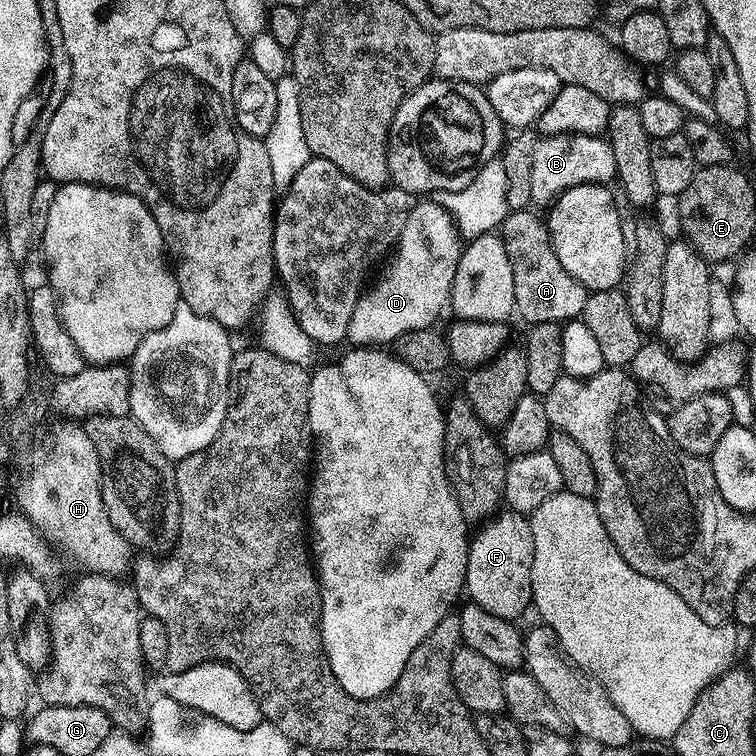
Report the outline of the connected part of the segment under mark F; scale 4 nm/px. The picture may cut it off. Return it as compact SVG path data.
M511 510L501 511L492 520L485 523L475 533L468 549L468 579L466 592L471 603L482 606L482 610L490 610L490 614L498 614L498 618L519 621L524 611L529 611L532 604L532 563L534 562L534 534L528 525L529 517Z

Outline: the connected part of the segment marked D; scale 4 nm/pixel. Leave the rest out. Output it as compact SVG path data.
M424 198L421 200L424 200L421 202L421 204L420 201L413 203L412 209L410 210L410 214L406 218L406 226L402 226L402 234L400 235L400 239L397 240L396 247L390 256L390 259L392 259L392 261L390 261L389 264L385 266L384 273L382 273L381 276L377 278L376 285L374 285L372 289L370 289L371 287L369 287L367 290L361 291L360 297L358 298L358 302L354 306L354 314L350 314L350 326L348 327L347 339L349 341L353 340L353 345L391 345L402 334L406 334L410 330L422 330L423 328L433 327L433 325L437 323L435 320L443 314L444 308L446 312L446 309L449 307L452 298L452 287L454 286L454 274L458 270L458 262L460 261L460 253L462 251L462 233L457 227L456 221L453 219L453 213L449 211L449 209L446 210L443 208L442 205L435 204L435 202L432 201L435 199L432 198Z

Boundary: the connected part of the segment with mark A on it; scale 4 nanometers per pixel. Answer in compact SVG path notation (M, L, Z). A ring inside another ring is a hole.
M532 210L509 211L498 229L498 235L504 241L504 249L510 258L510 270L514 274L514 312L525 320L525 325L542 322L563 325L569 320L583 317L588 288L582 286L574 274L569 274L562 262L558 262L547 223L541 217L539 220Z

